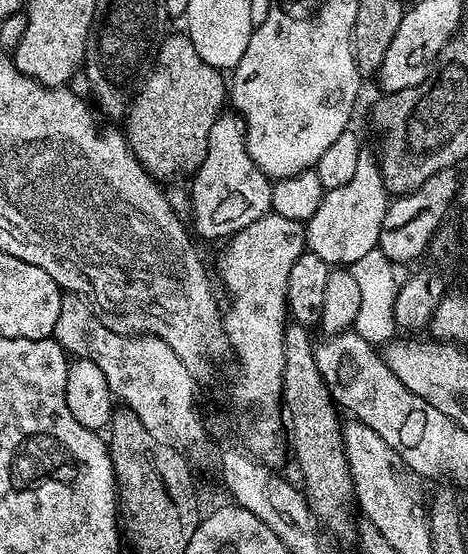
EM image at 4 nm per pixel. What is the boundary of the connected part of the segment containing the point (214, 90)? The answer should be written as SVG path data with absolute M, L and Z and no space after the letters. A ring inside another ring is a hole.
M170 34L162 41L154 68L124 117L124 135L130 152L155 180L165 182L181 172L193 174L204 162L208 134L212 134L216 118L228 104L228 84L222 78L221 71L200 59L187 35Z

